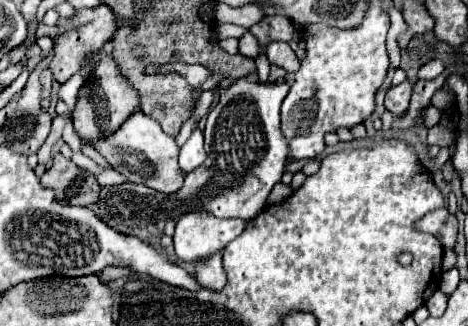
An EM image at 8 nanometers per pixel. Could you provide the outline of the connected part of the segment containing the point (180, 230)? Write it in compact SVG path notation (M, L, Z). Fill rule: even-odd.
M183 214L175 226L175 254L181 262L201 262L219 252L245 228L243 220L221 220L211 214Z

